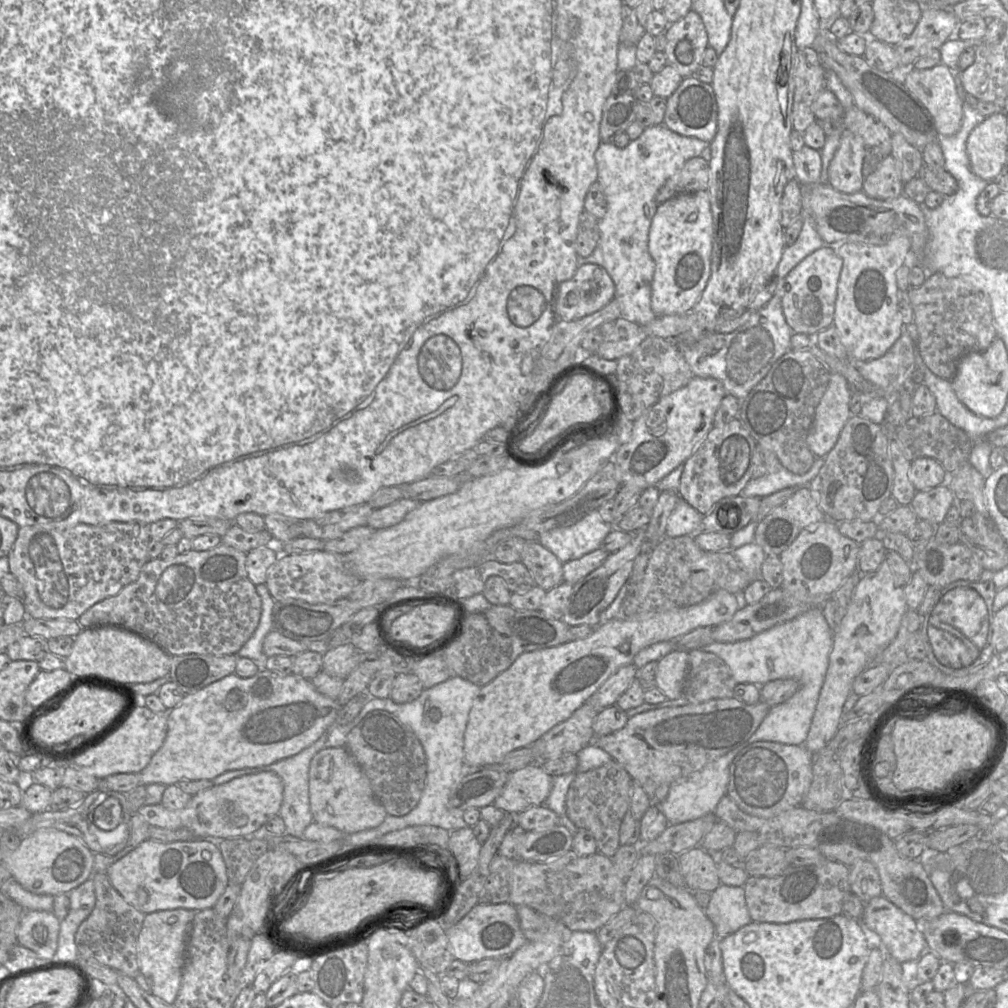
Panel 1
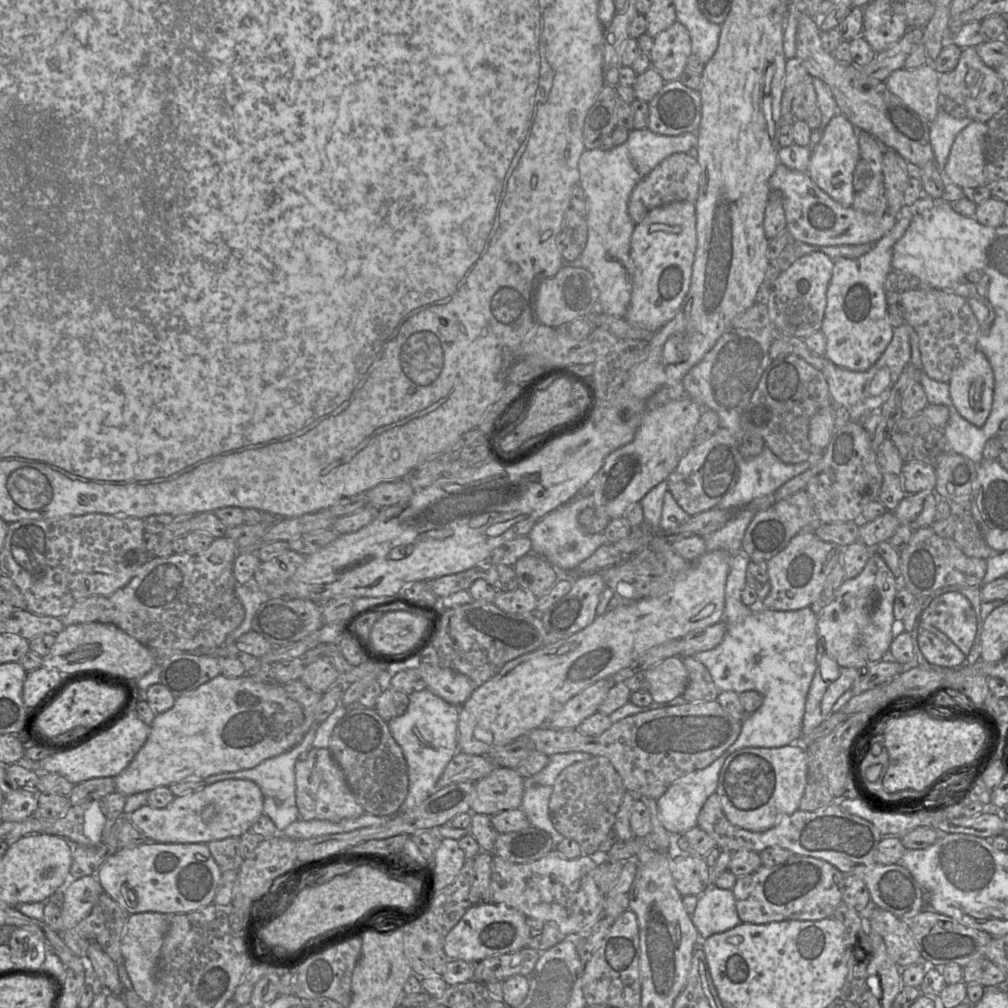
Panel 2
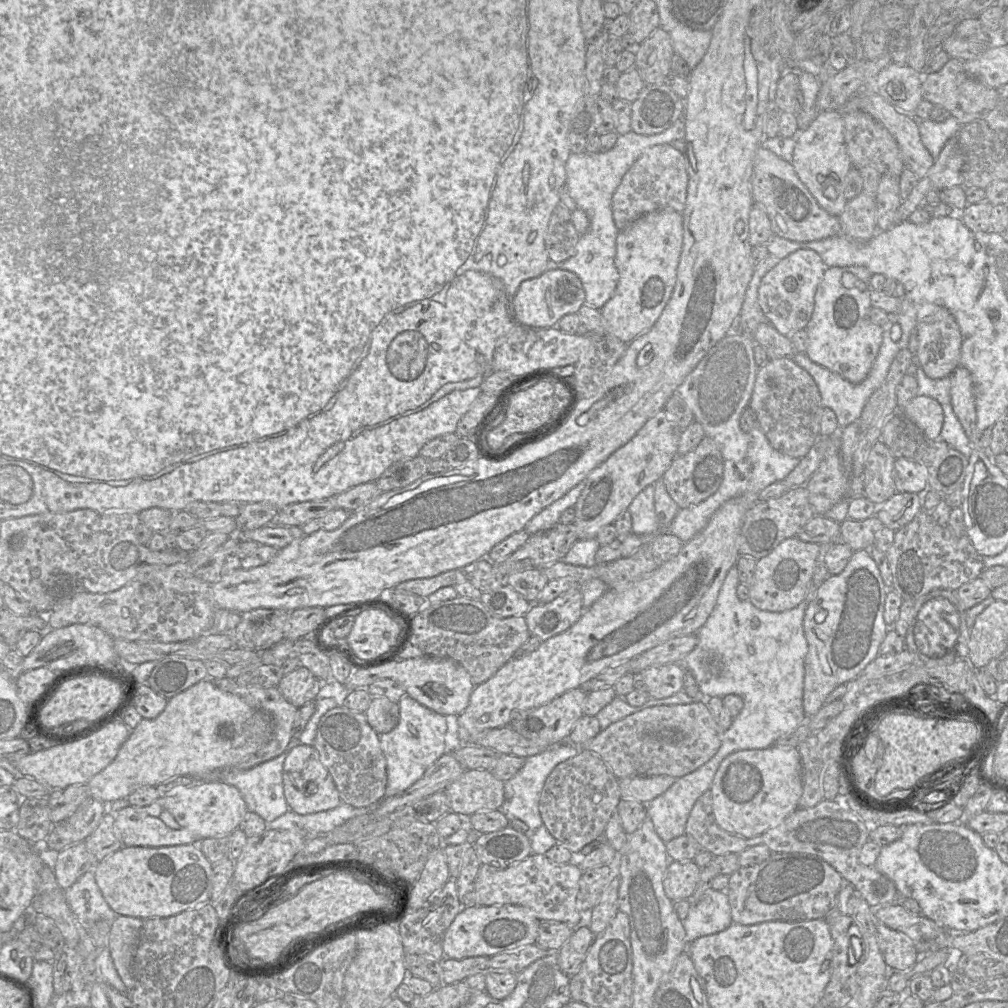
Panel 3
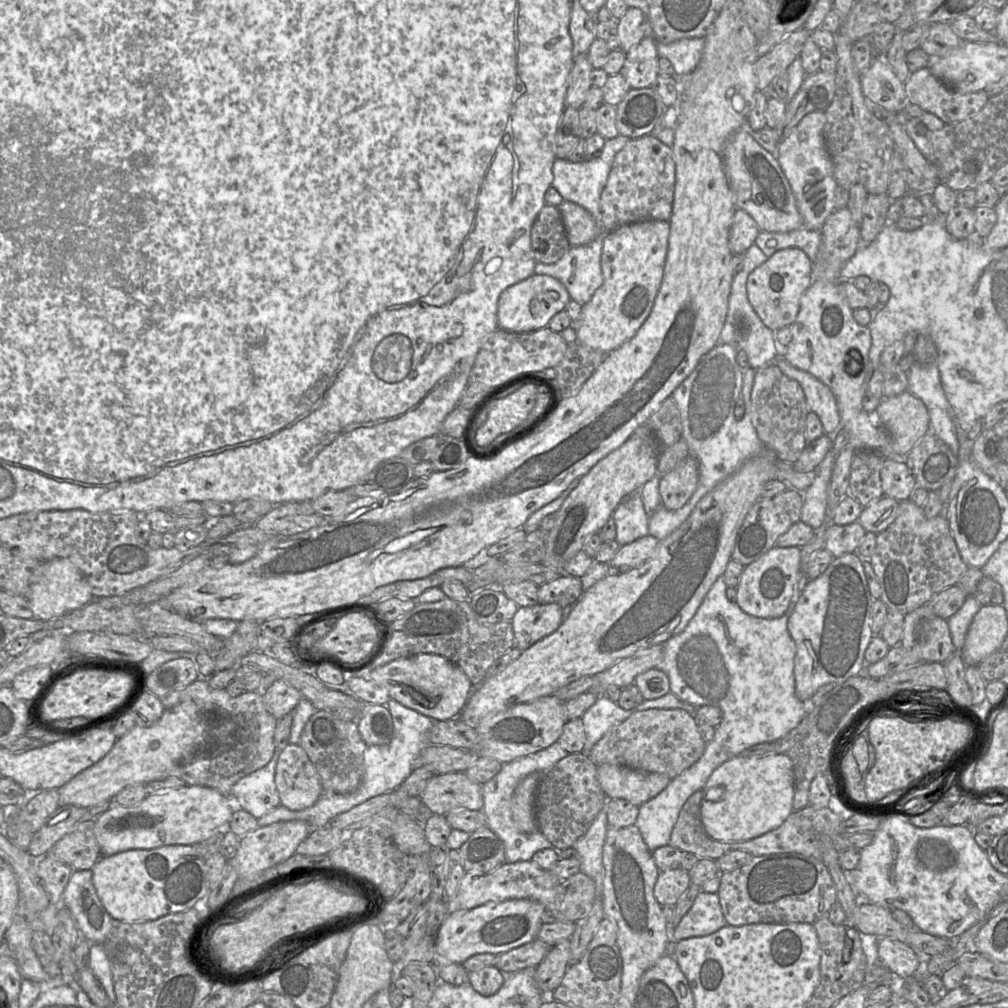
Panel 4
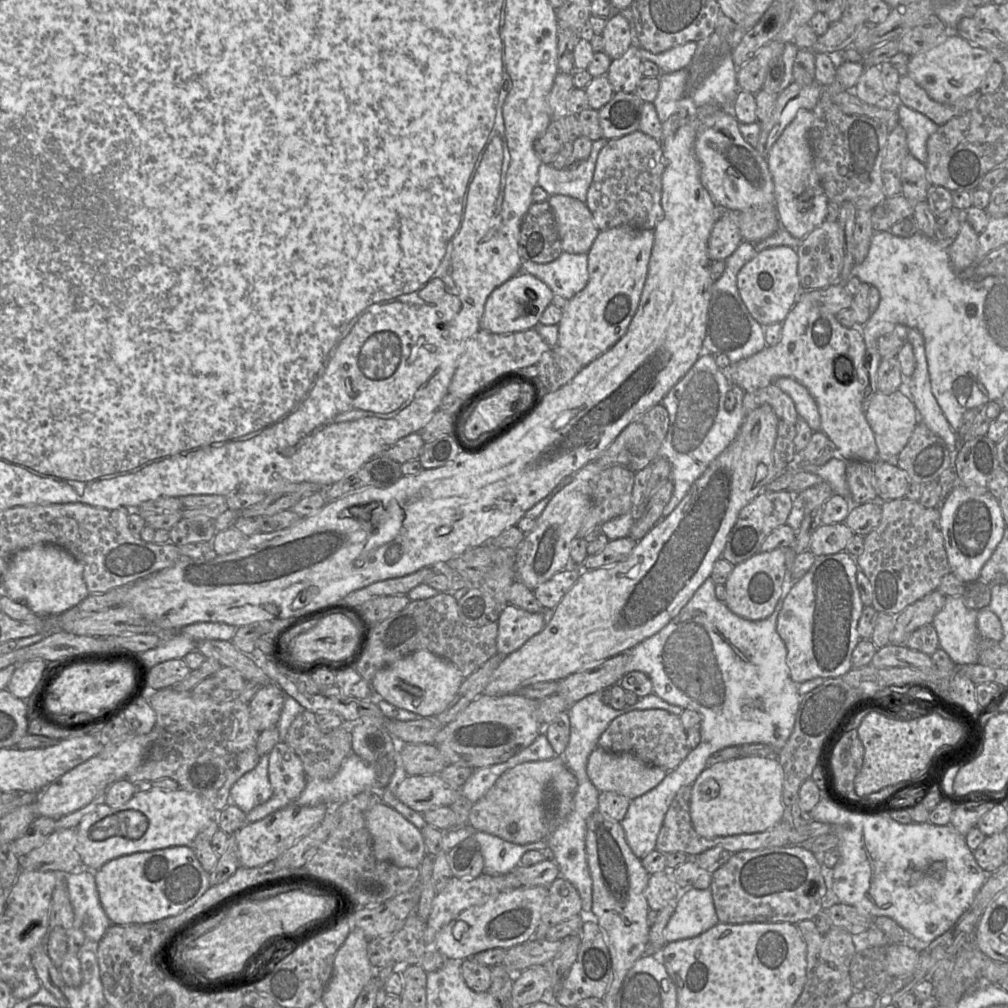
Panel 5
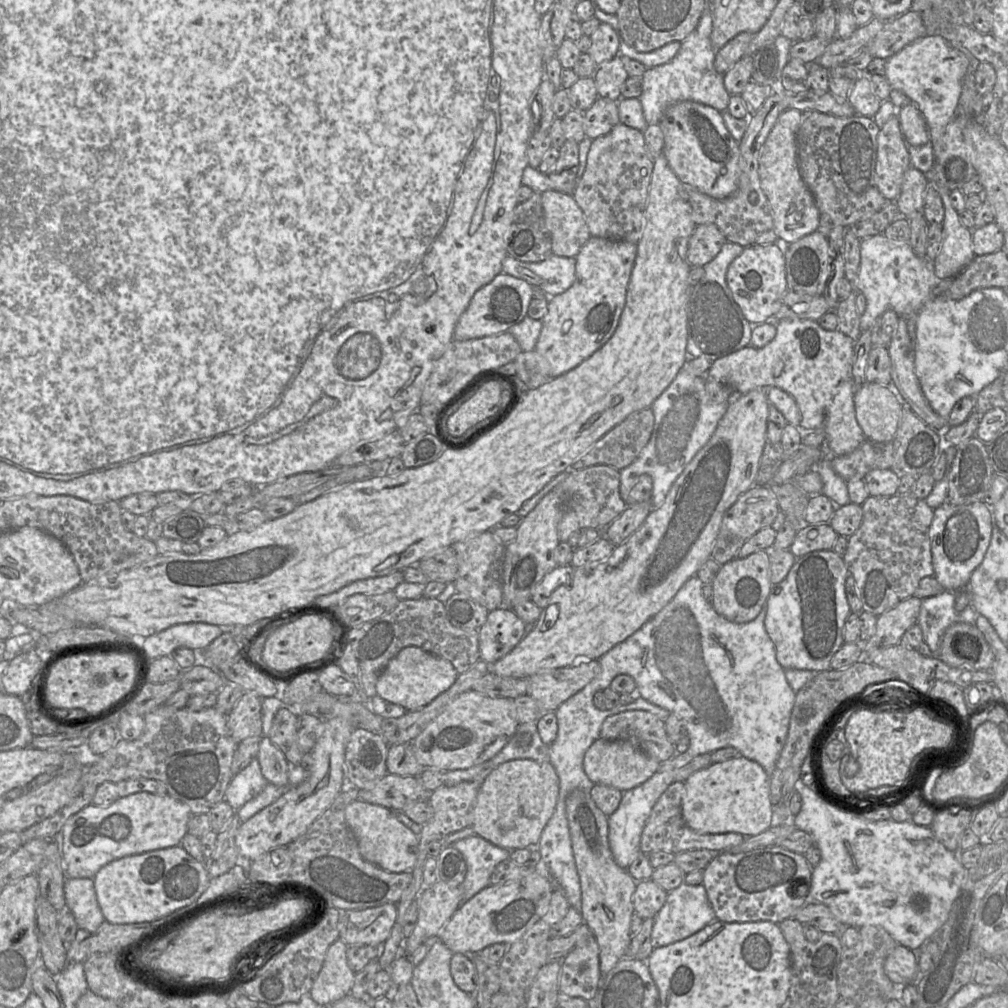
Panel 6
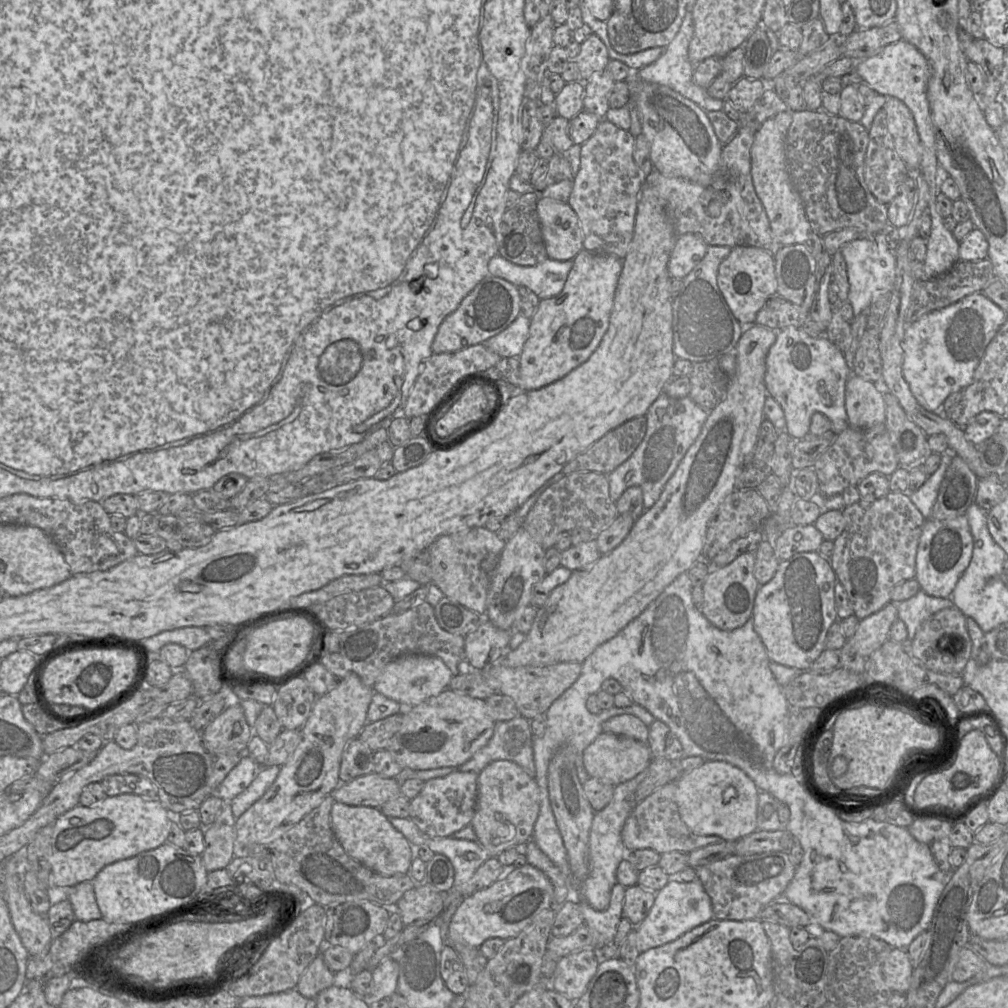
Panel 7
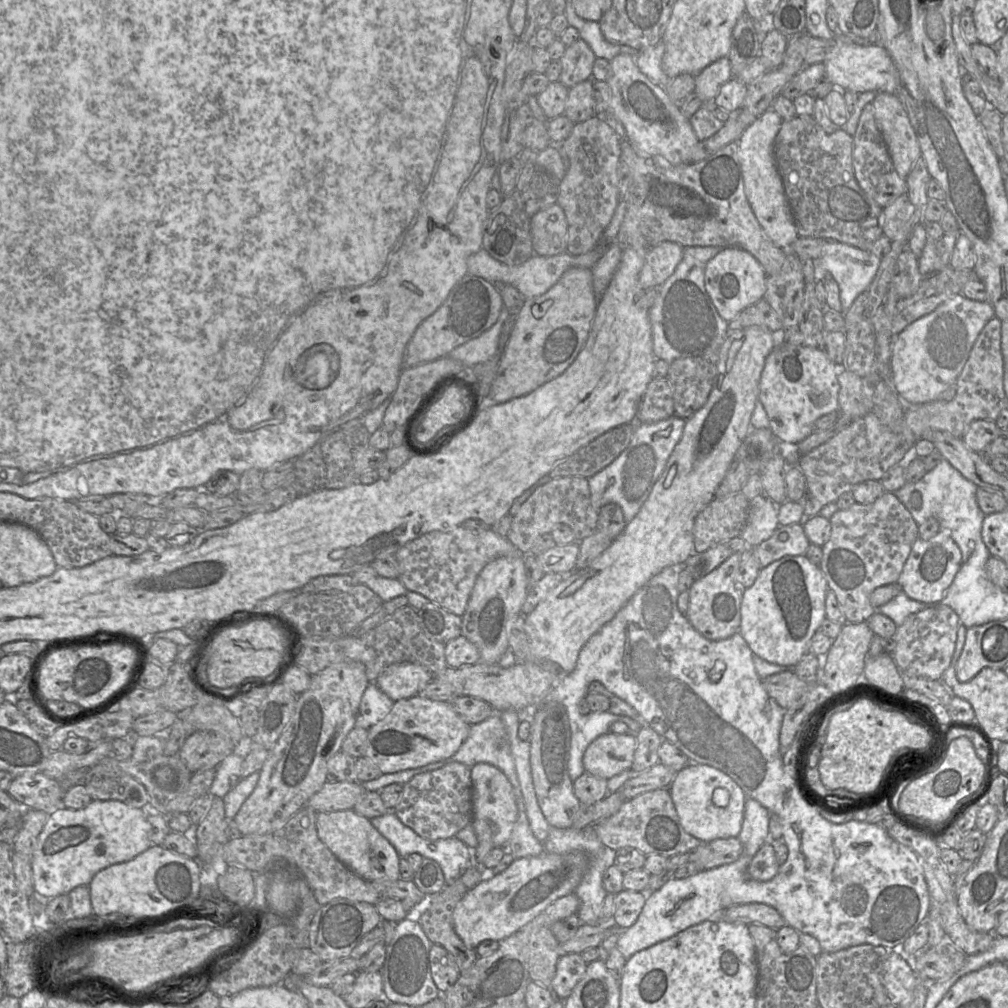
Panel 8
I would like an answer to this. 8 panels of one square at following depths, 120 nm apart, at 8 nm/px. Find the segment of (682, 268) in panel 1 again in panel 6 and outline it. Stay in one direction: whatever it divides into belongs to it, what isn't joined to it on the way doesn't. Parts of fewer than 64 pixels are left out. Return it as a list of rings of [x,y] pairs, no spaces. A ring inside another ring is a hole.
[[[591,236],[589,240],[586,242],[586,244],[581,248],[580,252],[575,257],[576,277],[575,277],[574,283],[569,289],[567,289],[562,294],[549,297],[547,314],[543,317],[543,319],[541,319],[542,329],[541,329],[541,332],[540,332],[540,335],[539,335],[539,338],[537,340],[534,350],[538,352],[541,356],[543,356],[548,362],[550,378],[558,377],[568,372],[569,370],[577,367],[585,359],[590,357],[595,351],[601,348],[614,334],[619,324],[624,307],[625,307],[627,289],[628,289],[632,271],[635,265],[636,256],[637,256],[637,243],[618,241],[618,240],[595,237],[595,236],[594,237]]]

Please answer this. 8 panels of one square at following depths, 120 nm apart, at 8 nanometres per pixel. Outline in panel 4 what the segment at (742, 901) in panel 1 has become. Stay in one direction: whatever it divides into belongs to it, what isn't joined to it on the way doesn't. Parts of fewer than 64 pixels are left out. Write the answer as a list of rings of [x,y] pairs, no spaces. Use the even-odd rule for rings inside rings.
[[[701,891],[689,911],[672,927],[671,940],[706,936],[727,924],[718,894]]]

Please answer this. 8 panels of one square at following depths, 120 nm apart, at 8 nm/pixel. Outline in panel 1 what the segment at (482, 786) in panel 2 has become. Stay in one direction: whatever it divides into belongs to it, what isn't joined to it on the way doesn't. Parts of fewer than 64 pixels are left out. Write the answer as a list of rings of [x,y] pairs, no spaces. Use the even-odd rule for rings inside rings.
[[[531,764],[509,773],[499,796],[492,803],[506,813],[520,813],[545,804],[553,784],[553,777],[538,764]]]

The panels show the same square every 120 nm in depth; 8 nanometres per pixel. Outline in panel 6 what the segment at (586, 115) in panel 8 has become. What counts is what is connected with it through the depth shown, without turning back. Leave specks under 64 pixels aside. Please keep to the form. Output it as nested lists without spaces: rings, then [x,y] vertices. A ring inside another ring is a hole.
[[[619,55],[598,66],[592,77],[595,80],[599,98],[613,101],[622,99],[621,88],[629,77],[622,56]]]

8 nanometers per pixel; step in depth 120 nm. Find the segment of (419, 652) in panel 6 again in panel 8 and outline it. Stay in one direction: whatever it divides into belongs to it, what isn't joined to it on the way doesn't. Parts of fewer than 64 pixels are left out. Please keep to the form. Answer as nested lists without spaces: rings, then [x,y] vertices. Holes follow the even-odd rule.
[[[402,662],[385,668],[375,683],[395,702],[418,695],[432,680],[434,675],[423,666]]]

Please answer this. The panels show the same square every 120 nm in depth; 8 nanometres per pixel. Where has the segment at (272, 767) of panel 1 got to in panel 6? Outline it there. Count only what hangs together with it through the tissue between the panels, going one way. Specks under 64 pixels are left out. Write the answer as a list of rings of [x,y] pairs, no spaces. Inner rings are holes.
[[[257,758],[234,775],[225,792],[225,801],[236,811],[256,797],[267,785]]]

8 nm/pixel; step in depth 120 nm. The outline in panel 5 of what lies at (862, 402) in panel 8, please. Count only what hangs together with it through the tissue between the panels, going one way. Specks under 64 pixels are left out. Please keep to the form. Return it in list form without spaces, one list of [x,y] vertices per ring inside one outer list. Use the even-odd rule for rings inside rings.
[[[899,390],[885,394],[877,391],[865,406],[865,417],[875,437],[879,455],[898,456],[909,441],[919,420],[913,401]]]

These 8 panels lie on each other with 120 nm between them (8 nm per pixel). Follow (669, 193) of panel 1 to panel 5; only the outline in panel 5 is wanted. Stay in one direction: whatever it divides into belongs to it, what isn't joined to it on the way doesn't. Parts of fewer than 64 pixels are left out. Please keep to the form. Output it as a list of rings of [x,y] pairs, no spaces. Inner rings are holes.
[[[640,130],[608,140],[598,155],[585,204],[600,231],[620,226],[654,229],[663,218],[664,172],[662,141]]]

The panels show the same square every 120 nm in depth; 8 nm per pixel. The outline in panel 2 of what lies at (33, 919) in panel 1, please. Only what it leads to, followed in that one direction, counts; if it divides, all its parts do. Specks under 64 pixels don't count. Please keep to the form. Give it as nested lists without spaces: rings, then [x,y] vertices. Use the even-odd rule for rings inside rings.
[[[15,928],[7,945],[11,951],[12,968],[31,972],[41,968],[48,950],[40,936],[22,928]]]

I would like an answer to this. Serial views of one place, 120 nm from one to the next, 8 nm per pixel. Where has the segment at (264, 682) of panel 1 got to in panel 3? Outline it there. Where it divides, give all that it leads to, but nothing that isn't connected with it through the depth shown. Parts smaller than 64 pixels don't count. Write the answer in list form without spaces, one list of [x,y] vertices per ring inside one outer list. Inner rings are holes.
[[[212,680],[196,683],[170,698],[163,712],[155,719],[142,719],[131,731],[115,759],[88,783],[91,795],[104,803],[125,799],[145,786],[158,786],[180,776],[205,781],[205,777],[233,768],[268,743],[275,731],[275,719],[267,711],[244,699],[219,689]]]

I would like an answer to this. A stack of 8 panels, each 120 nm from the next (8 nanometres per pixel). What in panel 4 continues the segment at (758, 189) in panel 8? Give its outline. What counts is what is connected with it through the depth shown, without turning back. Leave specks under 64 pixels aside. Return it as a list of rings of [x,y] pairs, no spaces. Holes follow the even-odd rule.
[[[811,112],[805,115],[789,135],[781,140],[777,157],[796,197],[803,228],[818,231],[835,211],[835,195],[838,189],[833,175],[833,164],[823,137],[825,123],[824,112]]]

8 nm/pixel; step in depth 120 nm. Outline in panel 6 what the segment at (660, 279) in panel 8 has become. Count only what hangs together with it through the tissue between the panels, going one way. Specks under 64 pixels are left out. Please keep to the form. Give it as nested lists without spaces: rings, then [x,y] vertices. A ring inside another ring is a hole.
[[[715,224],[696,226],[689,238],[687,262],[691,267],[703,267],[717,256],[726,242]]]

